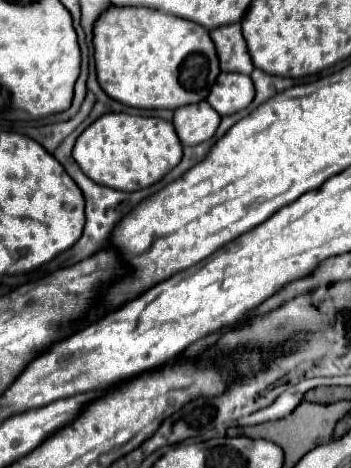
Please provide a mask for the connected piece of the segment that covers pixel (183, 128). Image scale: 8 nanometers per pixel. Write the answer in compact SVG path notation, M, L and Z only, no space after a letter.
M207 102L183 106L175 112L173 118L175 132L179 134L183 146L197 146L211 140L219 122L221 116Z

